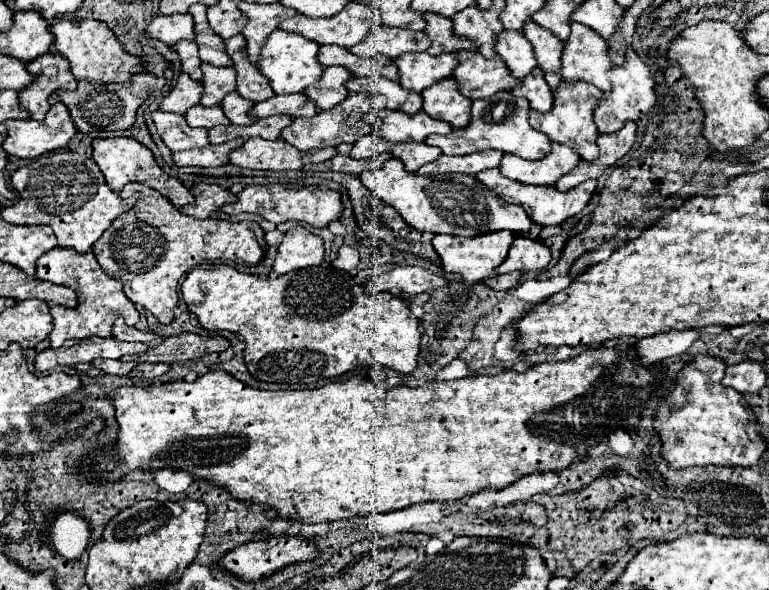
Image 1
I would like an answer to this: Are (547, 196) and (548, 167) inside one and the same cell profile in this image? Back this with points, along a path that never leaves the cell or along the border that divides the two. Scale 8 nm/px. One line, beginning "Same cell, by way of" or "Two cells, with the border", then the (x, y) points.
Two cells, with the border (498, 168), (504, 177), (520, 181), (520, 183), (527, 183), (533, 186), (555, 186)

